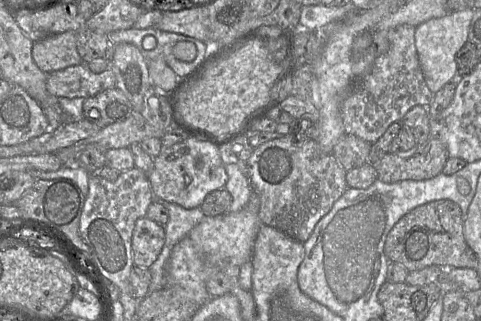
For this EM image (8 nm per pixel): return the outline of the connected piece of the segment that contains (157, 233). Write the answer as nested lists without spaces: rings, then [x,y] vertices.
[[[147,216],[139,218],[135,222],[131,242],[134,265],[149,268],[159,256],[164,241],[164,225]]]

